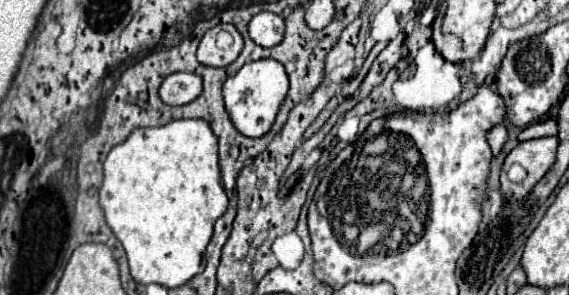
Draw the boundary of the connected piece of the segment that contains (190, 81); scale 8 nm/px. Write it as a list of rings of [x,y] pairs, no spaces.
[[[175,72],[169,74],[161,88],[159,88],[159,96],[165,104],[171,106],[183,106],[193,102],[197,96],[201,94],[201,78],[189,72]]]

